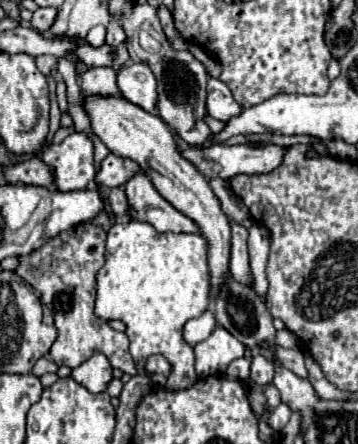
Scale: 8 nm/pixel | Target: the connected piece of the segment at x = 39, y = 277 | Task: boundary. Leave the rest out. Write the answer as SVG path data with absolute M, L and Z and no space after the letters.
M82 222L48 240L40 250L22 256L16 274L40 292L42 302L50 308L54 316L58 338L50 348L50 358L58 366L76 368L82 362L86 362L92 354L100 352L108 358L112 368L118 368L132 376L136 374L136 368L128 352L128 336L124 332L112 330L106 320L94 314L96 274L106 260L104 254L106 232L92 222Z

